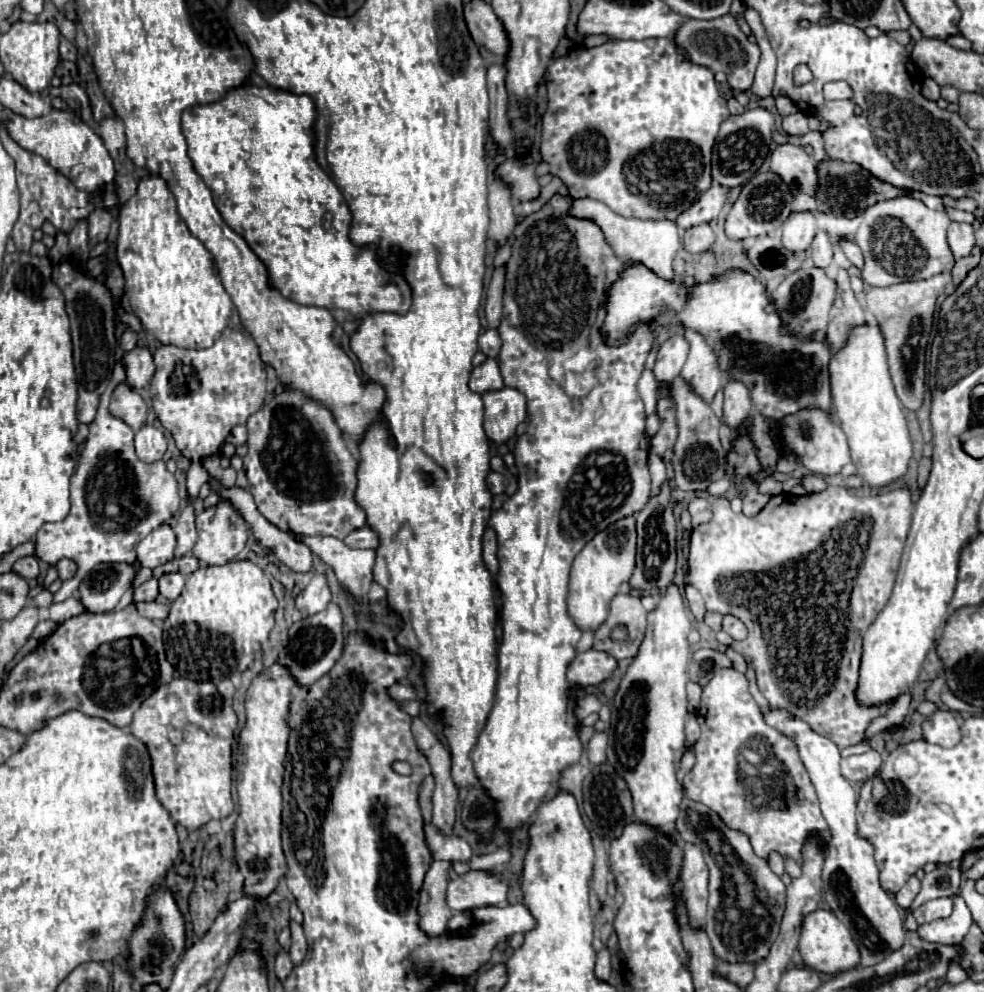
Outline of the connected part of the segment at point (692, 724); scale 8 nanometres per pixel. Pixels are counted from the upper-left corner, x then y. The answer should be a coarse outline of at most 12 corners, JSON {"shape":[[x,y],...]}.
{"shape":[[691,713],[687,715],[685,735],[687,745],[695,743],[699,737],[699,723],[697,717]]}

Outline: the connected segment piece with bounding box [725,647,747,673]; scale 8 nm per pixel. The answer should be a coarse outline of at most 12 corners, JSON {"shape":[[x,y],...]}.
{"shape":[[727,647],[727,657],[733,661],[733,667],[745,673],[747,663],[741,653],[733,647]]}

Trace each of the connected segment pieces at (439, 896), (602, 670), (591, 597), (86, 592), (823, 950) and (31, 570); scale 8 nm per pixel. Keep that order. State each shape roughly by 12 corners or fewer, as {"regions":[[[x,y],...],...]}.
{"regions":[[[433,861],[419,899],[421,929],[447,931],[449,861]],[[589,649],[573,659],[567,679],[583,687],[609,679],[617,661]],[[635,517],[591,539],[571,567],[567,609],[597,631],[635,569]],[[103,563],[79,585],[87,613],[111,613],[135,569]],[[831,911],[803,921],[799,953],[827,975],[861,961],[847,927]],[[21,557],[13,571],[25,579],[39,575],[37,557]]]}

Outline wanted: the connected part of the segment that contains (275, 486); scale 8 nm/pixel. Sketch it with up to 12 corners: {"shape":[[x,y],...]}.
{"shape":[[285,389],[251,415],[263,517],[343,539],[365,525],[333,413]]}

